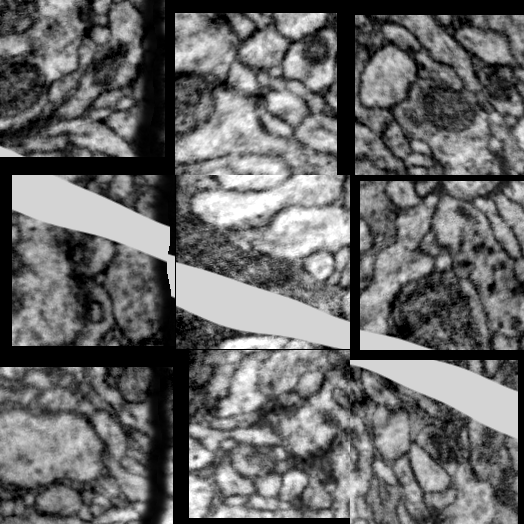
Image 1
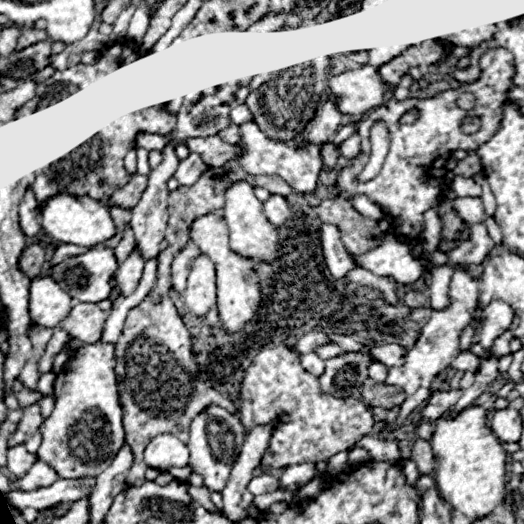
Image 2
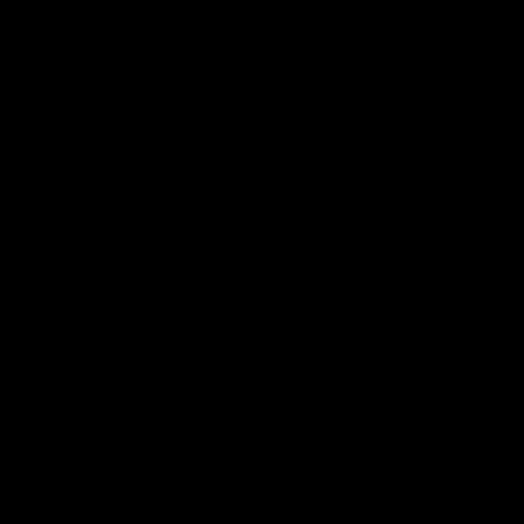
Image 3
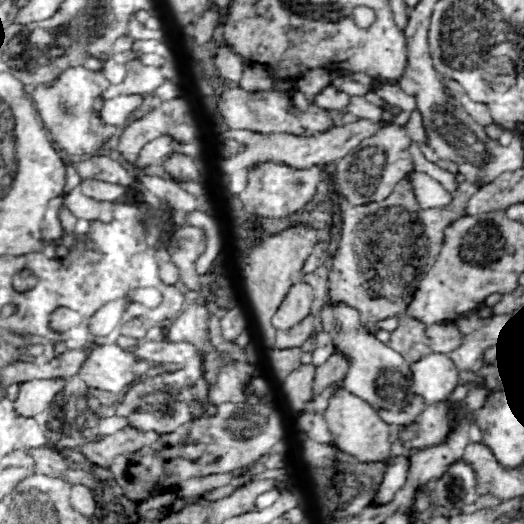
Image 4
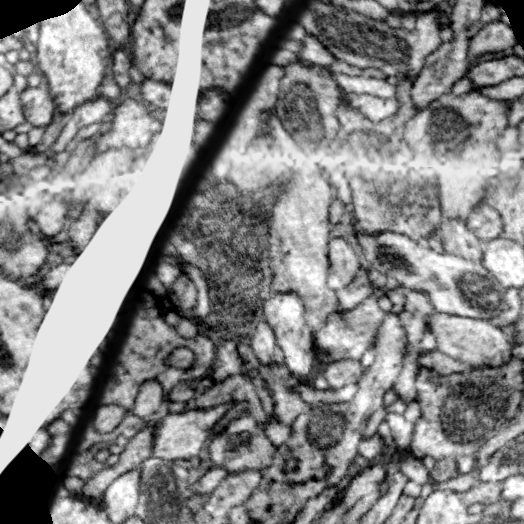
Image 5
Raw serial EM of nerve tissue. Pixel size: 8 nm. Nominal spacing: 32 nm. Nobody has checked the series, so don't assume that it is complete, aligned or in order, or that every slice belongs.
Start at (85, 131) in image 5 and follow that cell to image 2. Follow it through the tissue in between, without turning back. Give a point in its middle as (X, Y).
(440, 403)

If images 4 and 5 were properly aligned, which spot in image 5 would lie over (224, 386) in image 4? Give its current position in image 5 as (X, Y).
(289, 402)

